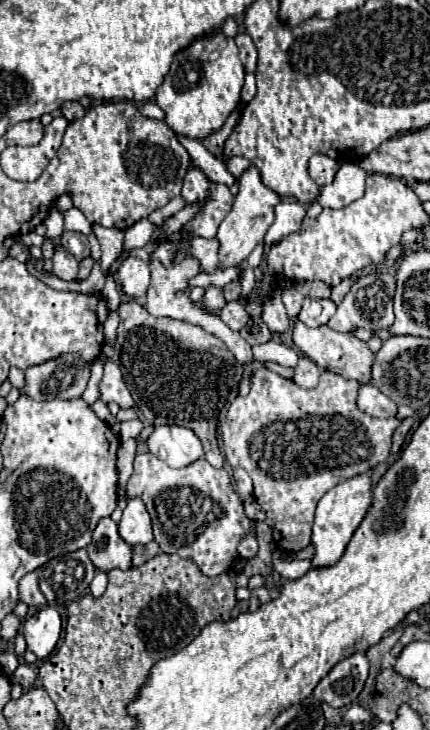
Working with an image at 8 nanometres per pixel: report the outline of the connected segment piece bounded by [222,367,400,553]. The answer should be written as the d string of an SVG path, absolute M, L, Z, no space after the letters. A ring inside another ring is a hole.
M258 367L252 373L252 389L246 397L230 403L226 423L222 425L222 445L230 467L244 467L254 481L254 497L266 511L266 525L274 533L274 543L284 553L298 553L312 541L312 521L316 503L340 481L384 463L390 455L392 435L400 419L376 419L358 409L356 397L362 383L344 379L332 371L322 371L314 389L302 389L292 379Z

